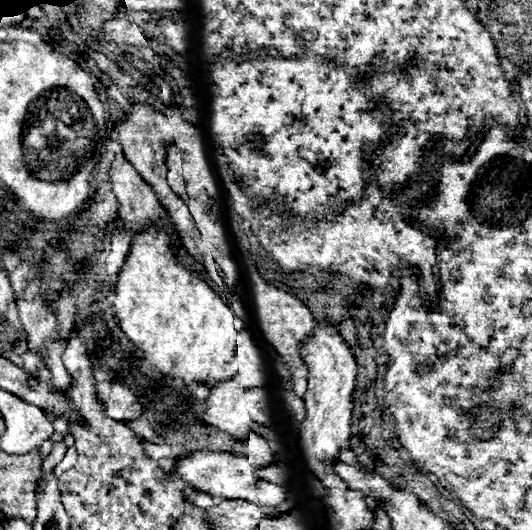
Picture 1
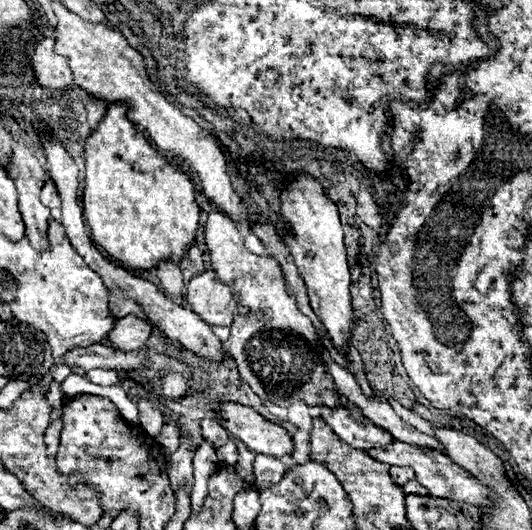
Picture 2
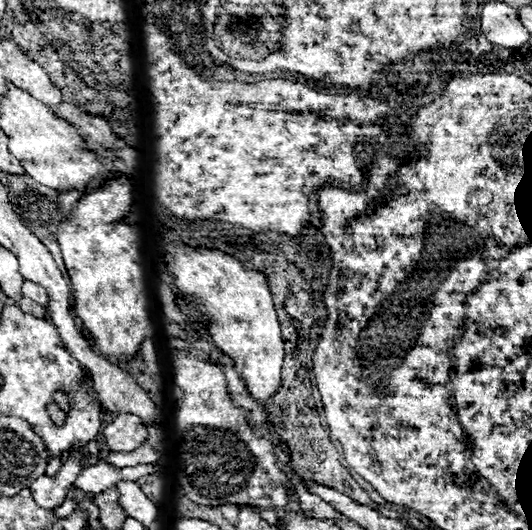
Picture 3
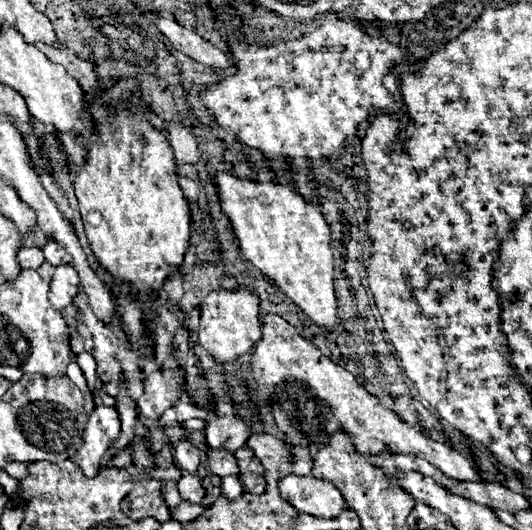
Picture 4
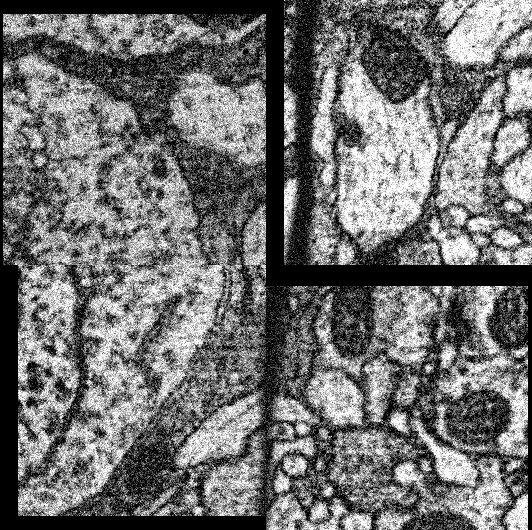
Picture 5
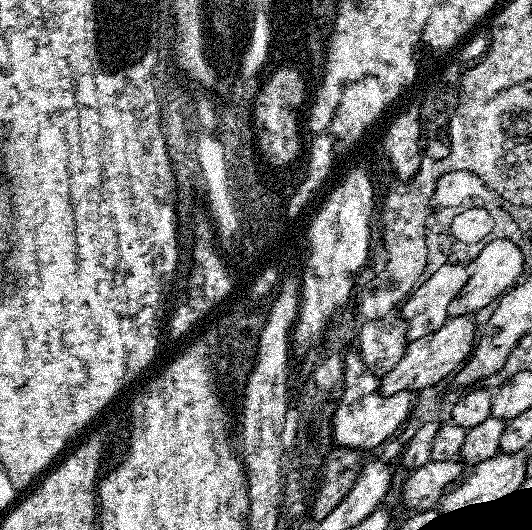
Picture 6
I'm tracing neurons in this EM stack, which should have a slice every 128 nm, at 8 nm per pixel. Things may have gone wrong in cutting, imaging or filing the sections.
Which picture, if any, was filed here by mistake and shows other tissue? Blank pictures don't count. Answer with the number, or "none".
6

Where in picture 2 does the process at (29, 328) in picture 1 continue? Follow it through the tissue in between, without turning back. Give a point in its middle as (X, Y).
(1, 198)

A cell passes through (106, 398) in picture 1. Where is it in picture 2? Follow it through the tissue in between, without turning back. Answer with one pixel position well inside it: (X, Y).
(129, 334)

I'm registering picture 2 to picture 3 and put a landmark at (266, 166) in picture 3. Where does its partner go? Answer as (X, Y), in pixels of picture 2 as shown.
(333, 67)

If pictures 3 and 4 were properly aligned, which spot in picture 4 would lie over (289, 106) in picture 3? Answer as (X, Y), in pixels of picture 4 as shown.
(340, 49)

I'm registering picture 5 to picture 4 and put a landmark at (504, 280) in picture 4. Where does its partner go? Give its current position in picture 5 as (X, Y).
(62, 300)

